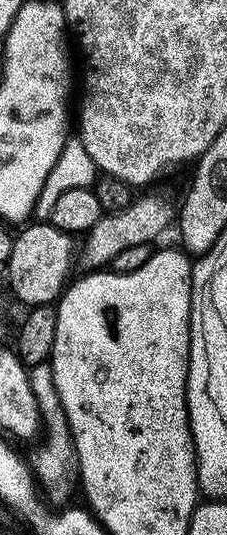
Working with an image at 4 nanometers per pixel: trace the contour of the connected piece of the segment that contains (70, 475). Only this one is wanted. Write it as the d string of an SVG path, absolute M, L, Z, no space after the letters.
M49 362L38 364L29 369L32 382L32 394L36 394L36 406L40 408L42 415L42 427L44 435L42 444L33 445L34 453L28 456L28 463L44 493L45 499L51 505L62 506L74 496L74 488L79 487L78 459L72 442L72 430L68 426L68 414L64 414L64 406L60 402L60 394L56 391L56 378L52 378L52 366Z

